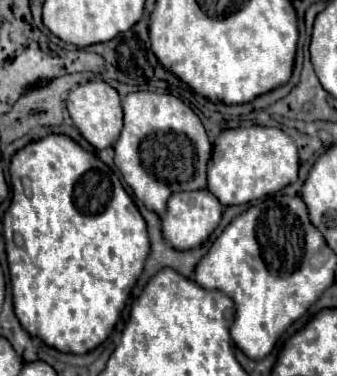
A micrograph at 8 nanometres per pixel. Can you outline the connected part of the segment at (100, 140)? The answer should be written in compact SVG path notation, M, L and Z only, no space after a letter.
M101 80L87 82L85 86L77 86L69 98L67 98L67 110L75 124L75 128L81 132L81 136L97 150L113 146L113 142L119 138L121 126L123 126L123 110L121 110L121 98L115 88Z

